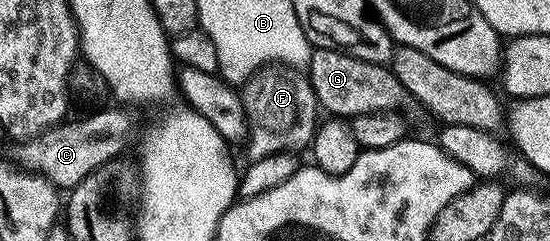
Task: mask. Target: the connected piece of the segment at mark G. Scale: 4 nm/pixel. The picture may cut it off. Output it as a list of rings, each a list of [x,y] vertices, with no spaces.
[[[329,47],[314,48],[312,57],[309,58],[307,78],[316,95],[318,106],[324,112],[326,110],[326,114],[339,119],[383,111],[397,113],[403,109],[413,117],[423,113],[421,105],[411,99],[406,87],[395,78],[392,68],[384,64],[364,62],[344,51],[331,50]]]

